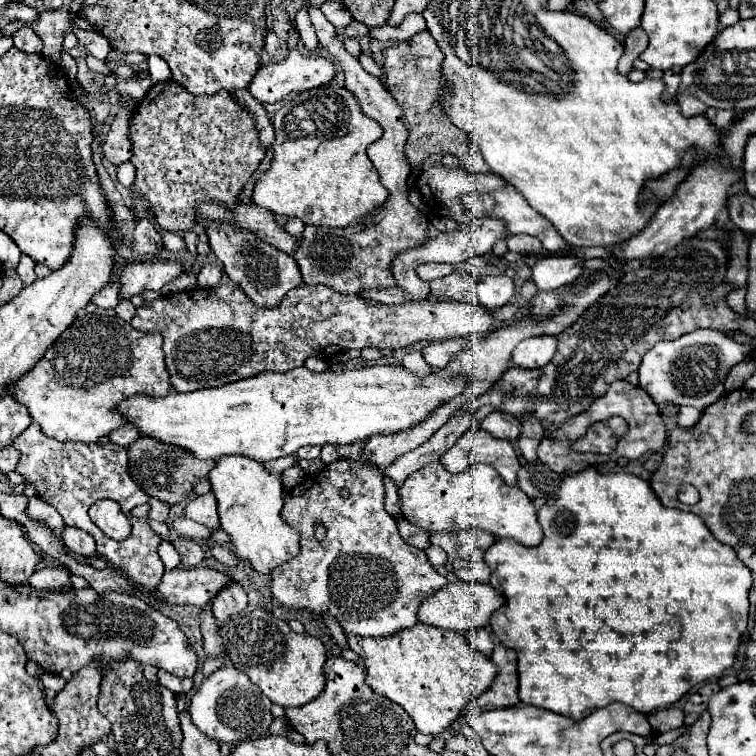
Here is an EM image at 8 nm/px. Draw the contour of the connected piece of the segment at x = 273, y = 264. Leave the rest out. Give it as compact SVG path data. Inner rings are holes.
M200 222L210 238L210 248L216 254L216 258L224 264L224 272L228 274L228 278L238 284L244 294L254 300L256 306L260 308L274 308L282 302L284 294L288 294L292 288L302 284L302 276L300 270L294 262L294 258L278 248L272 248L270 244L262 242L258 236L250 234L250 232L242 232L234 226L226 226L226 224L204 224Z

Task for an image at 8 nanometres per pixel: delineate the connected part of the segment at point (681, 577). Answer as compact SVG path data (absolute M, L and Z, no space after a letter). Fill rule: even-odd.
M586 468L582 472L562 478L558 492L538 510L538 522L544 530L544 538L538 546L528 548L516 542L500 540L500 548L490 546L486 552L486 562L494 568L490 584L506 600L504 606L492 614L490 628L504 646L514 648L518 654L518 694L524 704L544 708L572 720L582 720L590 714L590 708L604 708L610 702L624 702L638 712L650 714L654 710L674 704L692 686L710 678L718 678L724 674L724 670L732 668L740 648L740 638L748 624L748 592L752 588L752 572L736 556L734 548L720 544L712 536L712 532L708 532L700 516L684 510L664 510L650 484L638 476L625 472L601 473L594 468Z

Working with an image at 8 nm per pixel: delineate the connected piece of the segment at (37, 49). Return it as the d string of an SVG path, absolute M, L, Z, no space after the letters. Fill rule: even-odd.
M26 26L18 28L12 34L12 40L14 40L14 46L22 52L34 52L34 54L42 52L42 40L32 28L26 28Z

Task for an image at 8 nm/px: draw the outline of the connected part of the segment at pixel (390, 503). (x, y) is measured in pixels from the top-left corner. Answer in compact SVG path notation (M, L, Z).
M386 476L386 512L392 514L394 518L402 516L398 488L396 488L396 484L392 484L392 480L388 480L388 476Z

